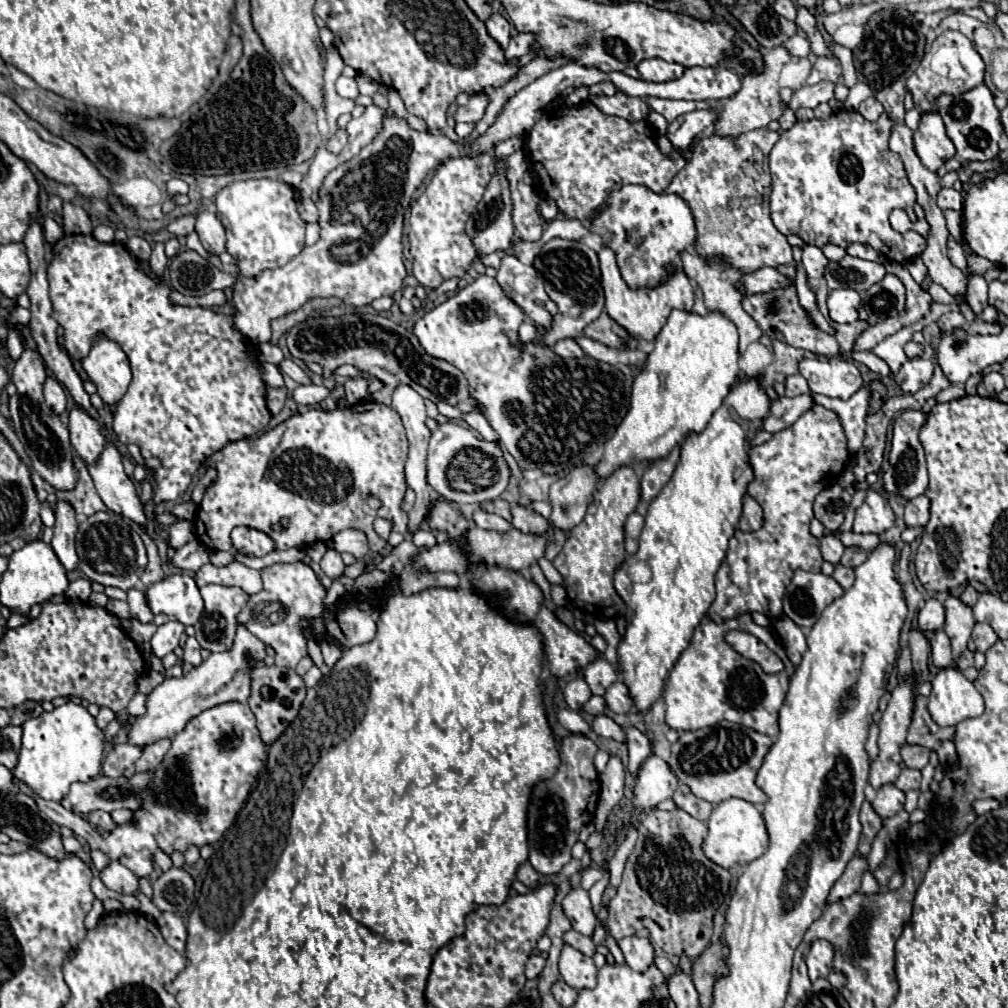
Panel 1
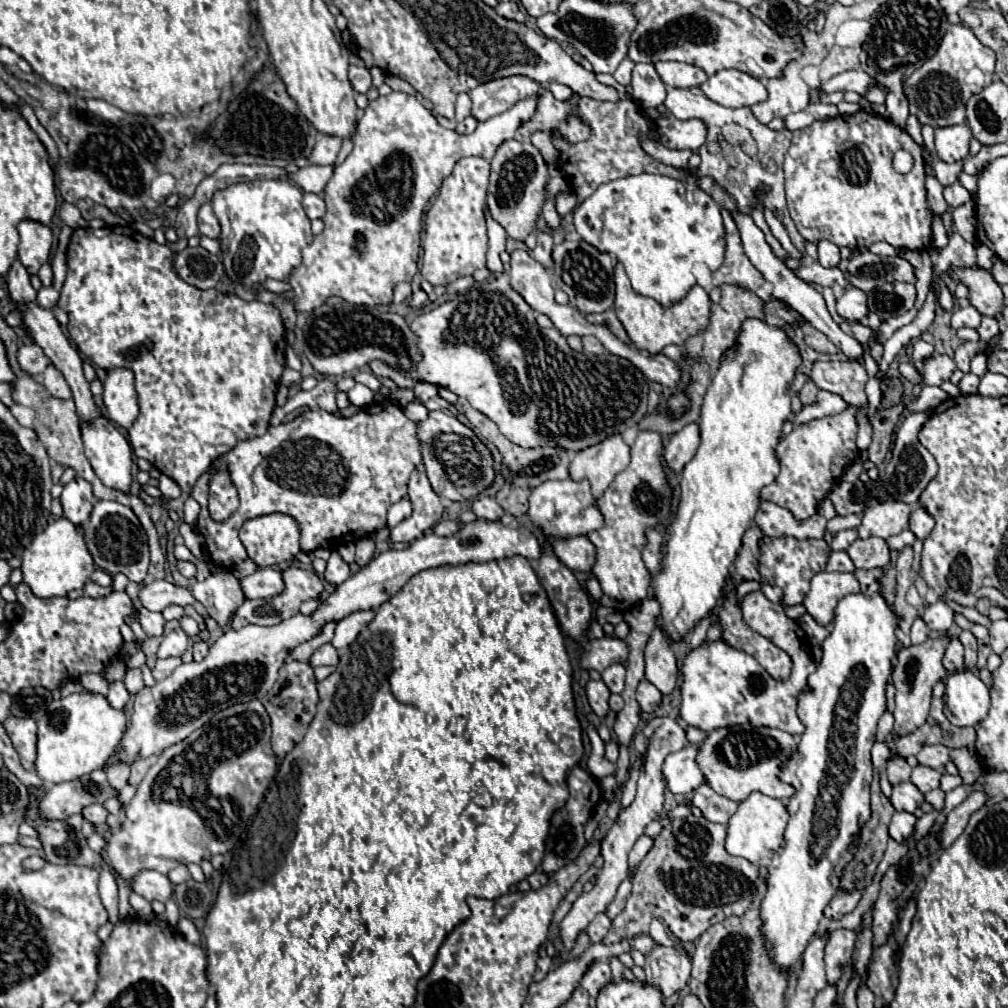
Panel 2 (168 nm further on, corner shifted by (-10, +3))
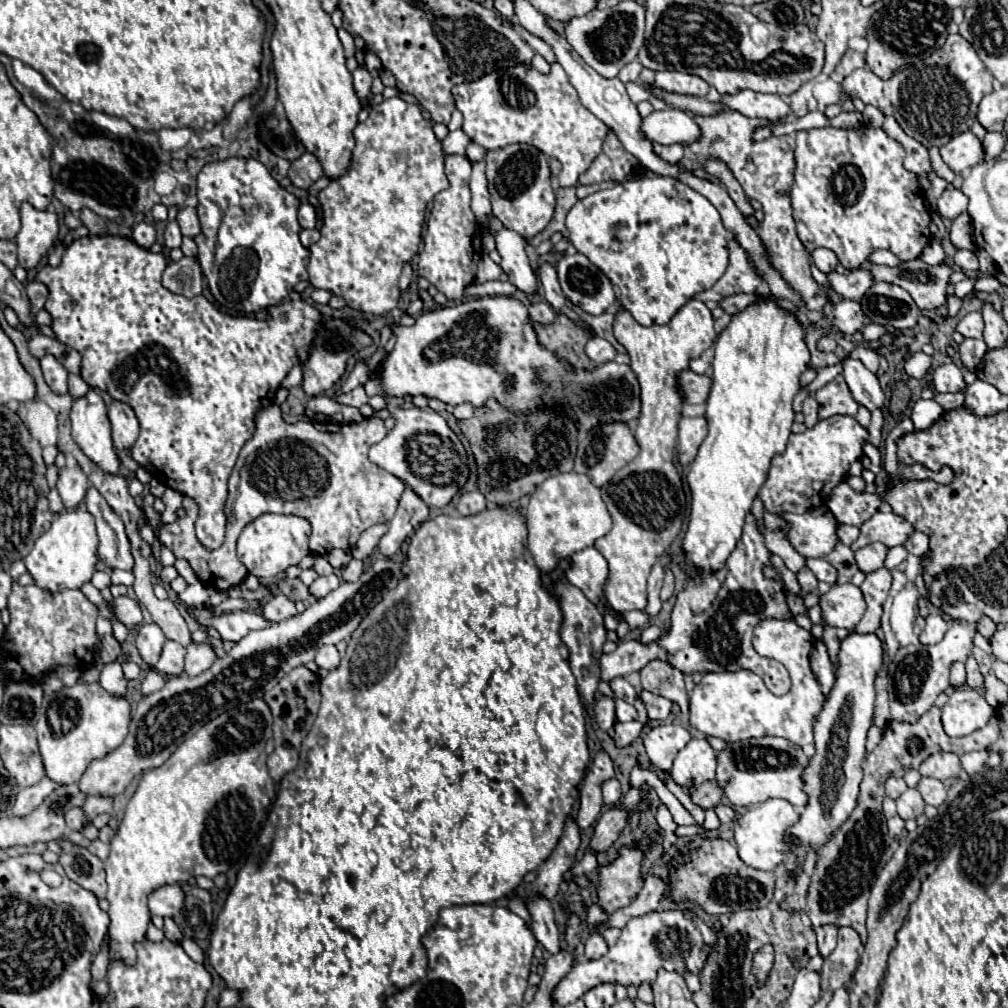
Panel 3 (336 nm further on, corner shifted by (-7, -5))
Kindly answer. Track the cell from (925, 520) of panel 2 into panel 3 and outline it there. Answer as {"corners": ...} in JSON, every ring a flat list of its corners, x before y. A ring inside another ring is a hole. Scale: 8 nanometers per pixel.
{"corners":[[915,531,907,541,905,541,905,549,917,557,925,555,929,549,929,537,923,531]]}

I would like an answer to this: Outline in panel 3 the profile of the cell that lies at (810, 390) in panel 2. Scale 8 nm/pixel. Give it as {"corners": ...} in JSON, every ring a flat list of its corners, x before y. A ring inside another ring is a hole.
{"corners":[[809,395,809,397,803,401,803,415,805,415,805,425,807,425,807,427,813,427,813,425,817,423,817,409,819,409,819,405,817,405,815,397]]}

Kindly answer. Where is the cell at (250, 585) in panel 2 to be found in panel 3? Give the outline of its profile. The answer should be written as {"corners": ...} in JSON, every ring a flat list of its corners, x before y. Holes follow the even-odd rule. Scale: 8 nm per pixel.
{"corners":[[273,593,271,599,265,599,261,603,261,613,265,615,265,619,277,623,277,621,283,621,283,619,297,615,297,609,289,597,285,597,283,593]]}

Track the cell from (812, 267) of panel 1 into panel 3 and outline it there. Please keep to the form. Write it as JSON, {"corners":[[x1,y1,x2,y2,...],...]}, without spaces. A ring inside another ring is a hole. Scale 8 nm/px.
{"corners":[[815,249,811,253,811,257,813,257,813,263,817,265,817,269,823,273,831,273,835,269,835,265,839,263,837,255,831,249]]}

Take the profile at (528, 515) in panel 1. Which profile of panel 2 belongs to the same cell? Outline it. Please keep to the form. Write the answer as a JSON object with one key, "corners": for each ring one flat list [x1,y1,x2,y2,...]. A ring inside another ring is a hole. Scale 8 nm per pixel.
{"corners":[[574,537,568,541,554,541,554,553,572,571,590,573,596,563,596,547,588,537]]}

